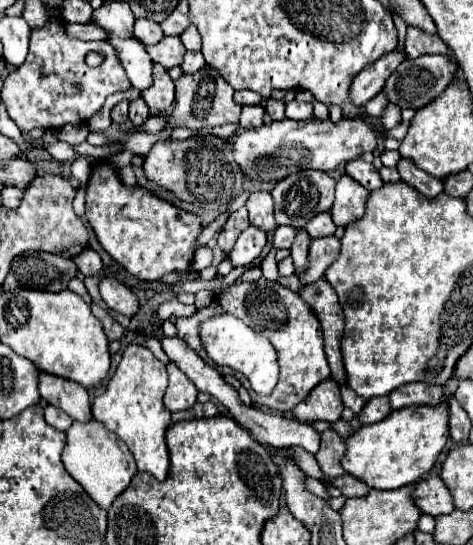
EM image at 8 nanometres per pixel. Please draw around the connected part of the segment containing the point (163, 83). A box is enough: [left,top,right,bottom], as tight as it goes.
[142,64,174,114]

